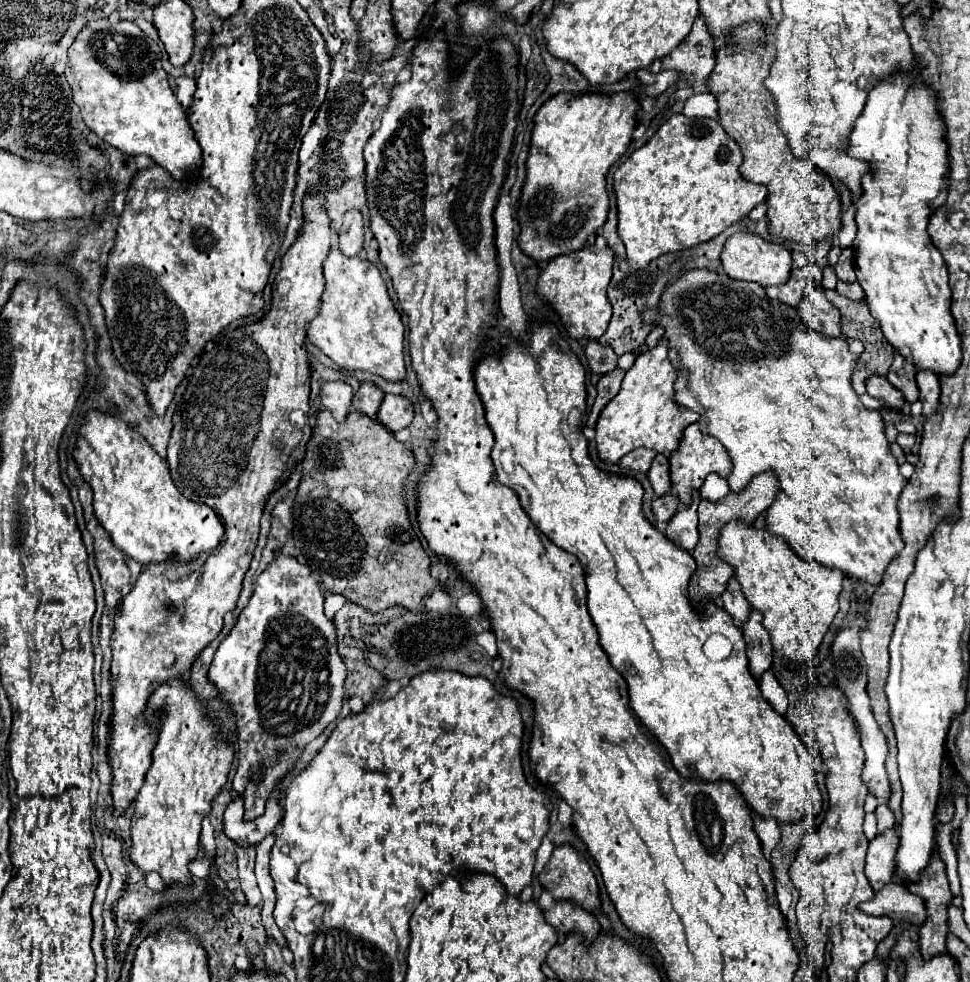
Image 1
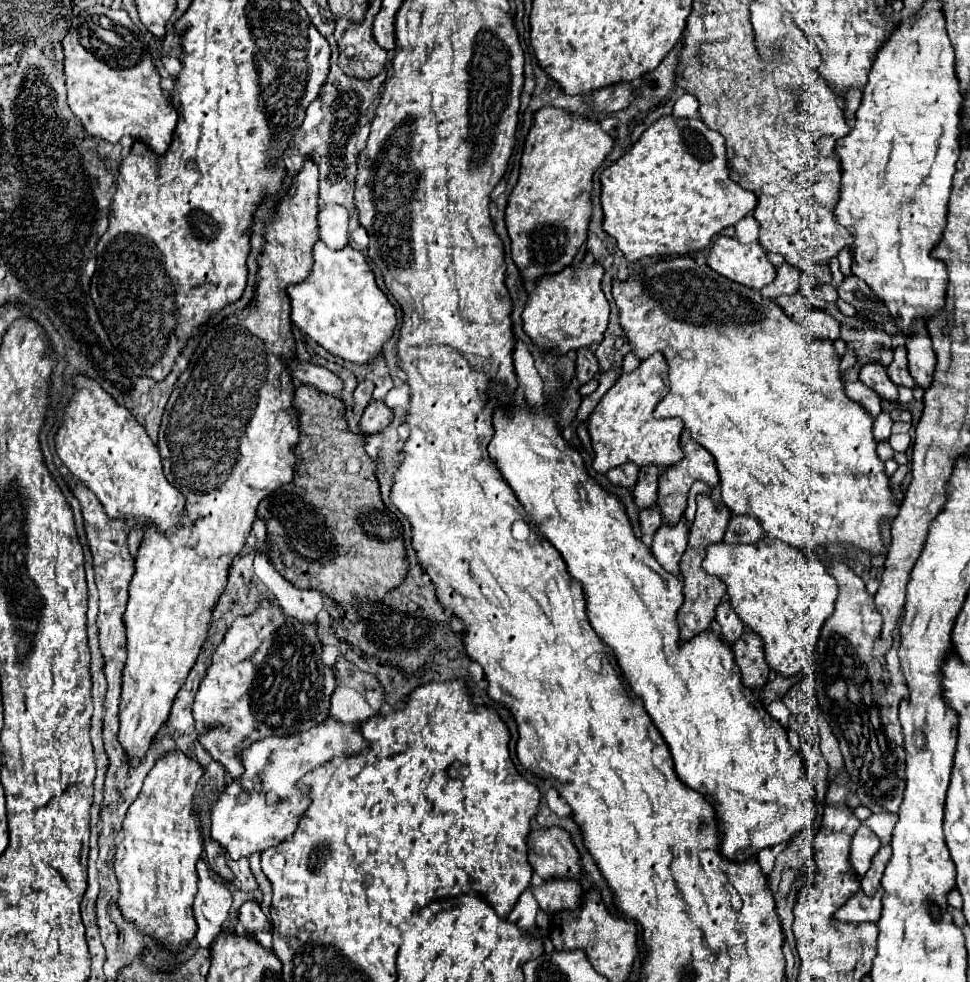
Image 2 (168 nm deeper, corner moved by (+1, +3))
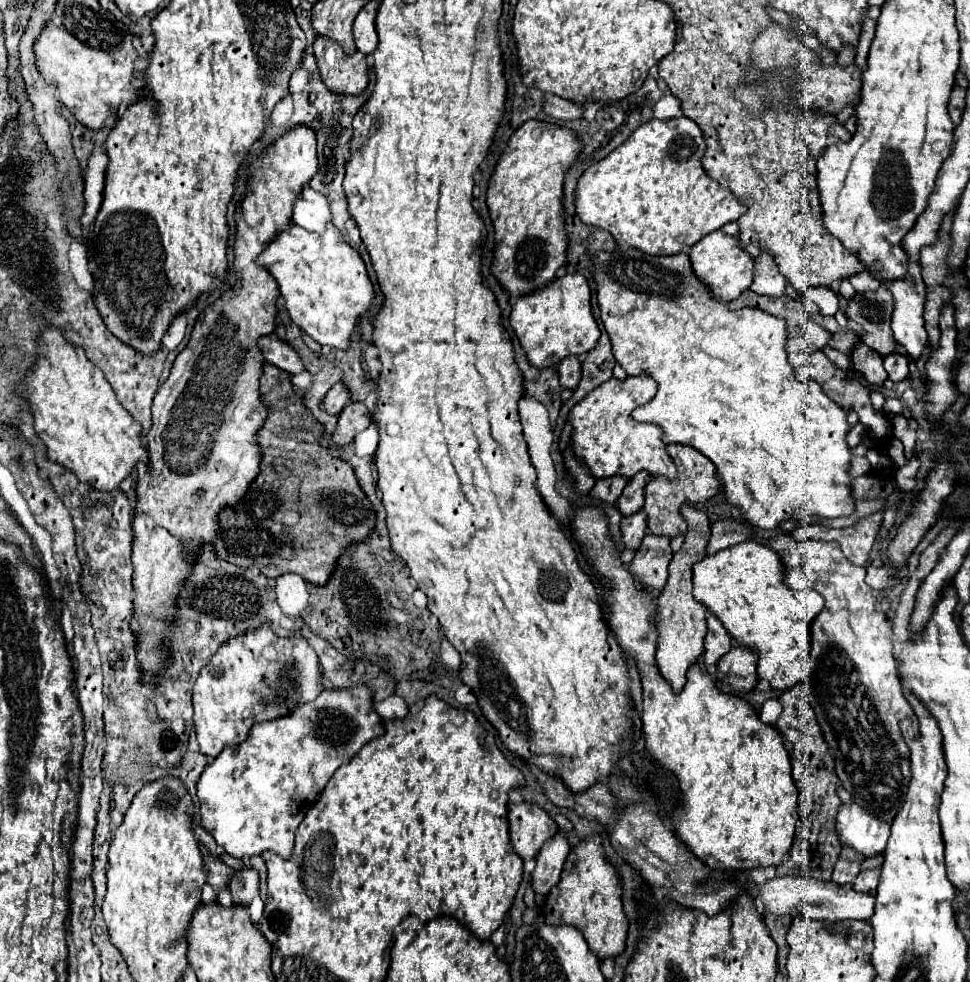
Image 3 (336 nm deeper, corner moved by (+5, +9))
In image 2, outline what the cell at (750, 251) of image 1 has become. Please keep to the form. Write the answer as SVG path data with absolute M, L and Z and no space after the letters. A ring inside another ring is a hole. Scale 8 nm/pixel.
M720 235L710 253L708 265L730 281L762 289L776 279L776 267L768 261L768 253L760 243L740 243L734 237Z

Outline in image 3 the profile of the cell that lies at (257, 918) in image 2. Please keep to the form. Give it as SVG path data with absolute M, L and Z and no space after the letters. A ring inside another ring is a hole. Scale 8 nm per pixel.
M244 867L234 871L228 891L232 893L232 901L240 905L248 905L258 895L258 871L252 867Z

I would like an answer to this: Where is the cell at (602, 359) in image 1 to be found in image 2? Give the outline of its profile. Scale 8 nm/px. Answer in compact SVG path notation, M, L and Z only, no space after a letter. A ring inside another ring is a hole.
M582 347L578 349L578 359L576 359L576 377L580 383L586 383L590 379L594 379L598 375L600 363L598 357L594 355L594 351L590 347Z

